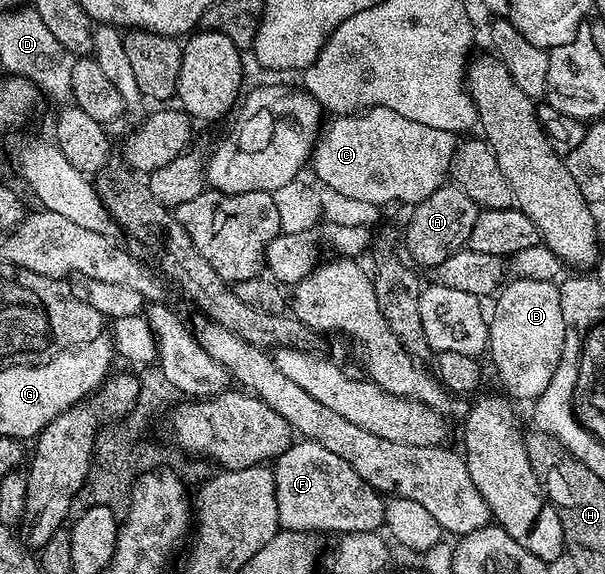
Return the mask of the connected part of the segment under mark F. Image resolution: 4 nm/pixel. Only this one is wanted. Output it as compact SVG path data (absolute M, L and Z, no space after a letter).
M298 439L285 453L277 457L272 465L275 478L275 506L277 507L277 522L284 531L304 532L377 532L385 522L385 500L374 490L339 454L331 454L327 446L314 440Z

